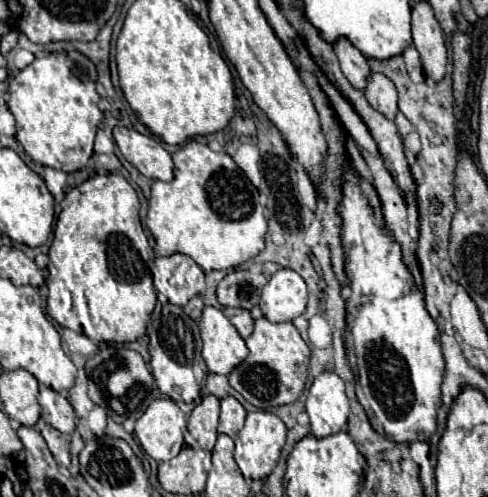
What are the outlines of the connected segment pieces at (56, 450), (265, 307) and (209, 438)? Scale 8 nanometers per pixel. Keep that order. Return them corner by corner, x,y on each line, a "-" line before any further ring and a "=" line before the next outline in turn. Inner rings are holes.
46,425
42,429
42,437
46,439
46,443
48,443
48,447
50,447
56,463
60,467
70,467
70,451
68,451
70,449
70,441
68,441
68,437
62,435
60,431
56,431
50,425
=
278,269
264,285
260,309
272,323
292,321
306,309
308,293
304,279
292,269
=
206,395
202,403
196,405
188,417
187,430
184,433
185,444
193,449
210,451
218,437
216,431
218,413
220,413
220,401
212,395

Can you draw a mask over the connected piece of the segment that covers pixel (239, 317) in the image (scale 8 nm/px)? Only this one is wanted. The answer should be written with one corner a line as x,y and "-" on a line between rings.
224,307
222,309
224,315
232,321
232,325
236,327
236,331
240,333
242,339
248,339
254,331
254,319
250,317
248,309
232,309
232,307

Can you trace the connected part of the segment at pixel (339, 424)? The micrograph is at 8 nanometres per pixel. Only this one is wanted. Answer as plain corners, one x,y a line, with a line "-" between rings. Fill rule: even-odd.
324,371
314,379
306,397
314,437
328,437
346,427
350,405
344,389
344,381
336,373

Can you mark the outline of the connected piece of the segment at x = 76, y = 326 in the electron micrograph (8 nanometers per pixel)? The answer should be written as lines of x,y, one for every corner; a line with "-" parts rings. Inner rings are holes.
116,173
94,175
64,197
48,252
50,293
46,301
48,315
62,327
106,343
128,343
146,333
156,305
150,273
154,251
138,219
138,205
132,185

